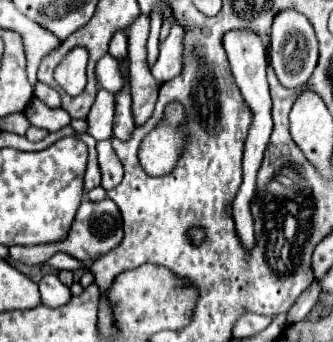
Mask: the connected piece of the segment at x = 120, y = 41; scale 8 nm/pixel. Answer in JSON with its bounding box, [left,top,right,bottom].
[110,30,128,60]

